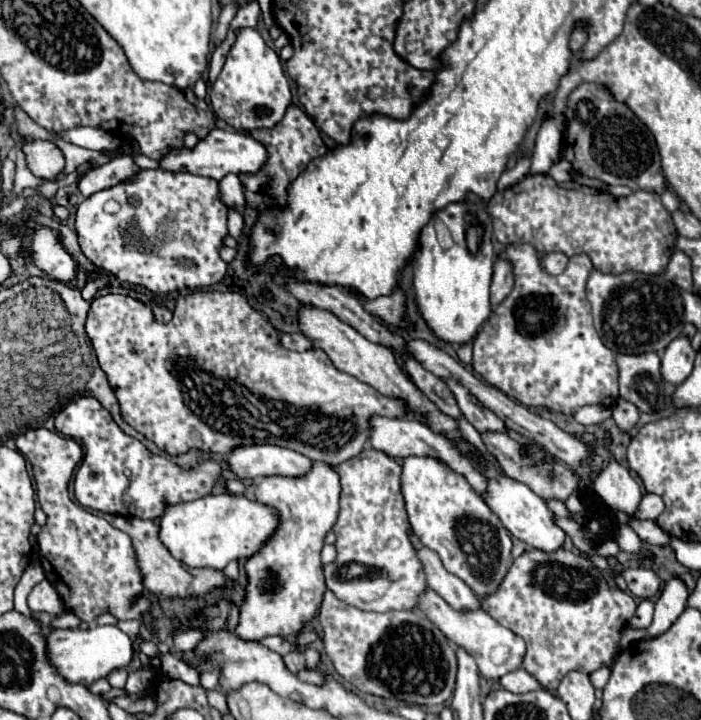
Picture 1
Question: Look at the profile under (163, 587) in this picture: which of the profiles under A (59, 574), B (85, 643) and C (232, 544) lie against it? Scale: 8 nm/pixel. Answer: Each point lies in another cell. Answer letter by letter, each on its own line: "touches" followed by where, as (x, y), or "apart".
A: touches (136, 556)
B: apart
C: touches (177, 558)

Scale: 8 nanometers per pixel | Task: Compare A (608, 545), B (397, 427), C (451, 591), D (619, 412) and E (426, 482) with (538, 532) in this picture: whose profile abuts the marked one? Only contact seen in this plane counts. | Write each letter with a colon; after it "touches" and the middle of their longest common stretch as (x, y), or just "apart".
A: apart
B: touches (486, 487)
C: apart
D: apart
E: touches (496, 516)

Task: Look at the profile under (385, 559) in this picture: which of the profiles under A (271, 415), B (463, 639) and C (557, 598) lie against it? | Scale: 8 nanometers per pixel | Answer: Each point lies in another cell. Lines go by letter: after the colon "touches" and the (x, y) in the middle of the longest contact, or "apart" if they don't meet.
A: touches (352, 457)
B: touches (418, 597)
C: apart

